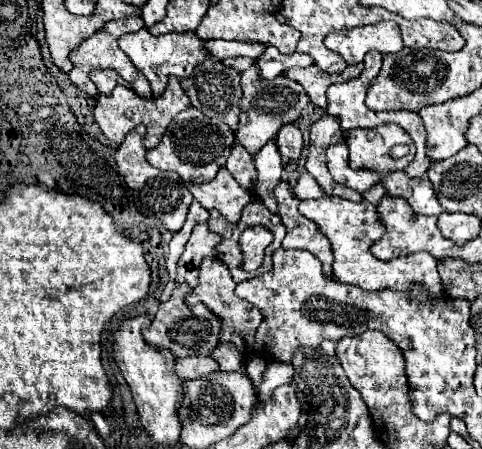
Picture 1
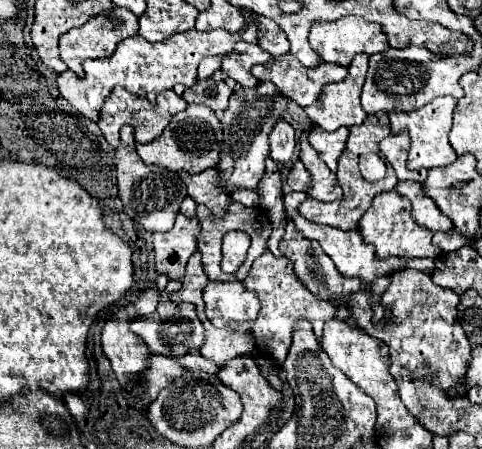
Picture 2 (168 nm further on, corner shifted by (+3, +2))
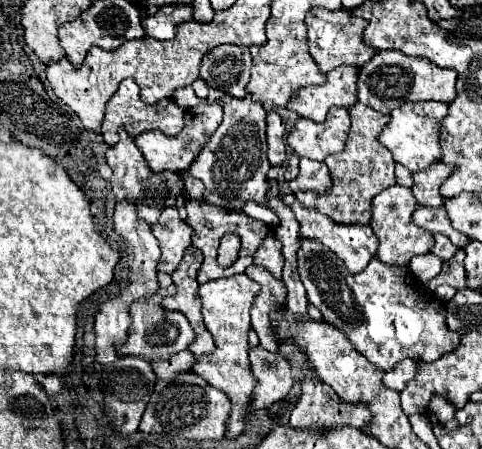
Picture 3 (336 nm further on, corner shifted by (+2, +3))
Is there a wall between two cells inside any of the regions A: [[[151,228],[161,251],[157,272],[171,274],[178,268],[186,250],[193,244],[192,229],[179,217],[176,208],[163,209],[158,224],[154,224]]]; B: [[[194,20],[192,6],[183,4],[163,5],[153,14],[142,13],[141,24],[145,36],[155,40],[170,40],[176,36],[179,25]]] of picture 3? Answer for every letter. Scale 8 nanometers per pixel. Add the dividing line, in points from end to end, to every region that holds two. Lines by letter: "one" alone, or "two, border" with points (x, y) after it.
A: one
B: one

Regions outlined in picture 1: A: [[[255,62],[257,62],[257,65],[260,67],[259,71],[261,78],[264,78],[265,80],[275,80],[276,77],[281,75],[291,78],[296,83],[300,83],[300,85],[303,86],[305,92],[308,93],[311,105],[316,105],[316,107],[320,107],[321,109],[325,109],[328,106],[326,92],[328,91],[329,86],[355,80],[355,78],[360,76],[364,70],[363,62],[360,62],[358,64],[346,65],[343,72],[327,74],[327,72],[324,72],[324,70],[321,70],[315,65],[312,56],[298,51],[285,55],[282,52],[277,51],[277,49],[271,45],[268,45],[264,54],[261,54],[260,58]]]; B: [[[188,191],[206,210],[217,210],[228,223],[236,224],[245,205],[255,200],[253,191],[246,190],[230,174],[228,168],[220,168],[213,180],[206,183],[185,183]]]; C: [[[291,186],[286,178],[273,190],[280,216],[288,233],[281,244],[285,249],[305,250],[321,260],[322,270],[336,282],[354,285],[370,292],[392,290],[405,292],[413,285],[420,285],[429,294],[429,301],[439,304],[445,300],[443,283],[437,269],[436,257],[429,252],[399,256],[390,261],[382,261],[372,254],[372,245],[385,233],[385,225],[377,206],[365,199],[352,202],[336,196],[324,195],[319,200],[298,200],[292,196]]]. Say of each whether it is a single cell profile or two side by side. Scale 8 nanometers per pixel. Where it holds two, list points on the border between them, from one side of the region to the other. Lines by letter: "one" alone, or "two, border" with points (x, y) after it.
A: two, border (314, 65), (292, 66), (283, 74)
B: one
C: two, border (300, 200), (299, 211), (319, 228), (331, 245), (332, 276)

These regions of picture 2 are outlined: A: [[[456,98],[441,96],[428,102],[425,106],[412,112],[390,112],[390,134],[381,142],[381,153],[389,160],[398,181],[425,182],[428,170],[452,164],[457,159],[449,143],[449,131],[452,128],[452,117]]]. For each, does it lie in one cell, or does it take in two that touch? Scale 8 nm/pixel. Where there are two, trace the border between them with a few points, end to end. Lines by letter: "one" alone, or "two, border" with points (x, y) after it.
A: two, border (397, 134), (405, 131), (409, 136), (405, 164), (410, 169), (425, 168), (427, 170)

